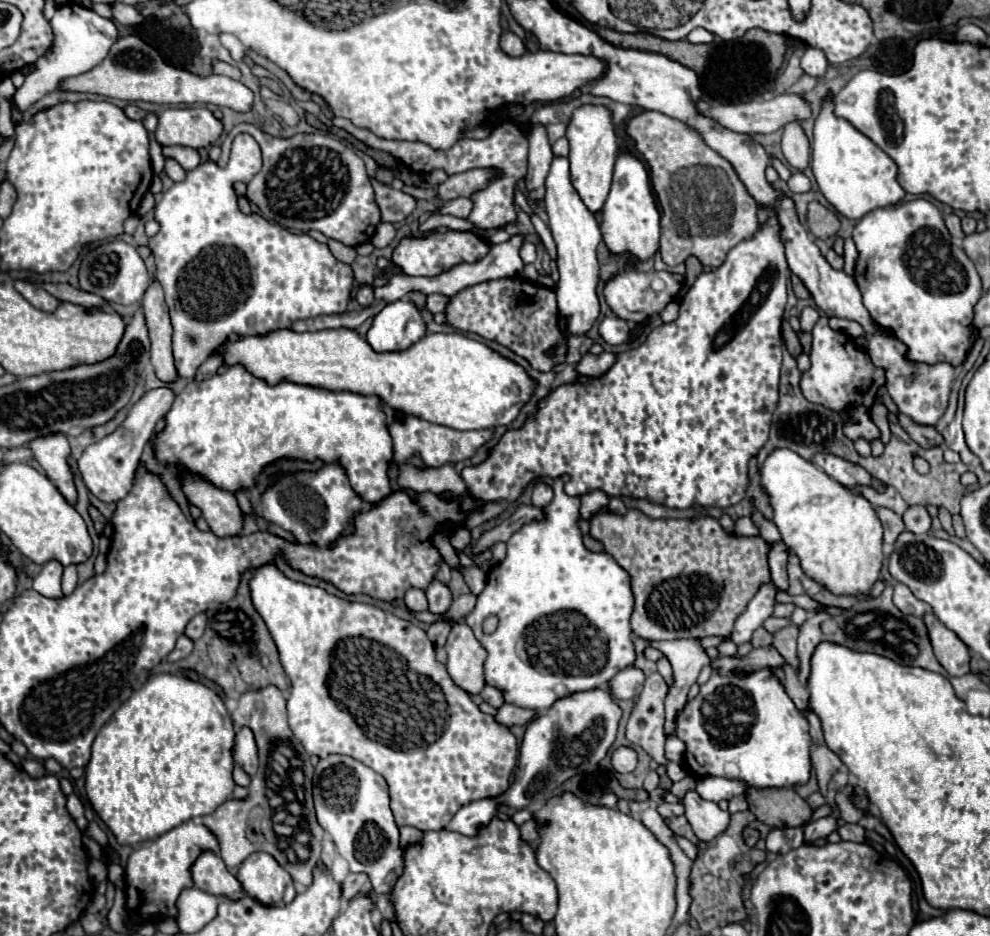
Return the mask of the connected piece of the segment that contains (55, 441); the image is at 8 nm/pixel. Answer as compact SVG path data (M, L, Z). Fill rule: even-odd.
M51 434L45 438L37 438L29 444L35 454L35 460L45 470L49 480L57 486L63 498L75 506L77 504L77 488L73 482L73 472L69 468L69 442L63 434Z

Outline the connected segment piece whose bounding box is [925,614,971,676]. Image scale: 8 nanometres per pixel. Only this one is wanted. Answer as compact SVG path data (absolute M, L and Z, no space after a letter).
M935 614L925 616L925 626L929 630L929 638L931 638L935 656L939 664L949 672L949 676L967 674L971 652L961 642L961 638L955 632L951 632L947 626L943 626Z

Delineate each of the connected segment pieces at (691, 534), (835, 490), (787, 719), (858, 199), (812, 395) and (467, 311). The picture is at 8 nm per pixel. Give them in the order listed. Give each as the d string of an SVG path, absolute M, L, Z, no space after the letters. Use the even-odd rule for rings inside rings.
M627 510L627 514L617 516L613 512L603 512L593 516L591 520L591 536L601 540L605 546L605 552L611 554L619 566L623 566L631 578L633 578L633 594L635 594L635 612L631 616L631 626L633 632L639 638L645 640L677 640L677 638L705 638L705 636L729 636L733 630L735 620L745 612L749 600L755 596L755 592L759 590L761 584L767 584L771 580L771 572L769 572L769 564L767 564L767 554L771 550L771 544L765 542L761 536L737 536L733 532L725 532L719 524L717 518L711 516L703 516L697 520L687 520L687 518L663 518L663 520L653 520L649 516L645 516L641 510Z
M789 448L773 450L765 458L765 464L761 466L759 486L769 498L769 506L773 508L773 522L779 528L783 542L799 556L805 574L815 582L827 586L833 594L867 596L871 586L879 580L879 570L883 566L883 528L871 502L853 488L835 482L813 462L801 458Z
M771 670L749 676L711 674L679 716L677 738L685 742L687 772L699 778L723 776L763 790L795 788L807 784L811 774L809 724Z
M833 94L821 102L821 112L815 118L813 146L811 146L811 168L815 166L815 180L823 196L837 208L839 214L859 220L867 212L883 206L891 206L903 200L905 192L897 182L895 162L865 134L861 134L851 122L835 116Z
M821 314L819 322L813 328L811 368L807 372L803 372L803 378L801 378L801 390L803 390L805 398L809 402L823 404L823 406L837 410L837 412L849 408L851 420L843 428L845 436L851 440L865 438L871 442L873 438L879 438L879 428L869 418L869 408L875 402L877 388L883 384L885 384L885 372L877 368L877 376L875 376L875 366L873 366L871 358L855 346L851 336L845 336L843 332L831 330L829 328L829 316ZM869 390L871 390L871 394L867 394Z
M507 278L465 288L453 296L447 306L447 324L463 332L475 332L487 340L495 340L511 348L515 354L527 358L533 368L547 372L565 358L565 338L559 332L557 314L553 290L523 282L521 278ZM551 348L553 356L547 356L547 350Z

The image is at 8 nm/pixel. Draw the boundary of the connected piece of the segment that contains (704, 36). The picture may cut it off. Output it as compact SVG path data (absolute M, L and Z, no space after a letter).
M696 28L687 36L687 40L693 44L711 44L714 36L704 28Z

